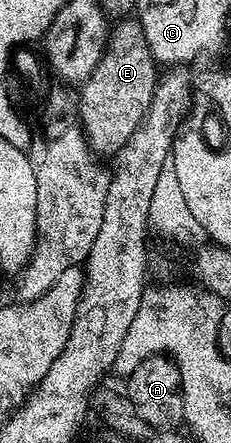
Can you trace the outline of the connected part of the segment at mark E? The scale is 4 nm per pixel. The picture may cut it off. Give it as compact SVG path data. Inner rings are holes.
M130 16L115 21L106 36L106 47L100 56L100 64L81 83L78 99L80 129L95 155L114 156L128 144L132 132L140 128L152 104L159 77L159 67L149 50L141 24Z

